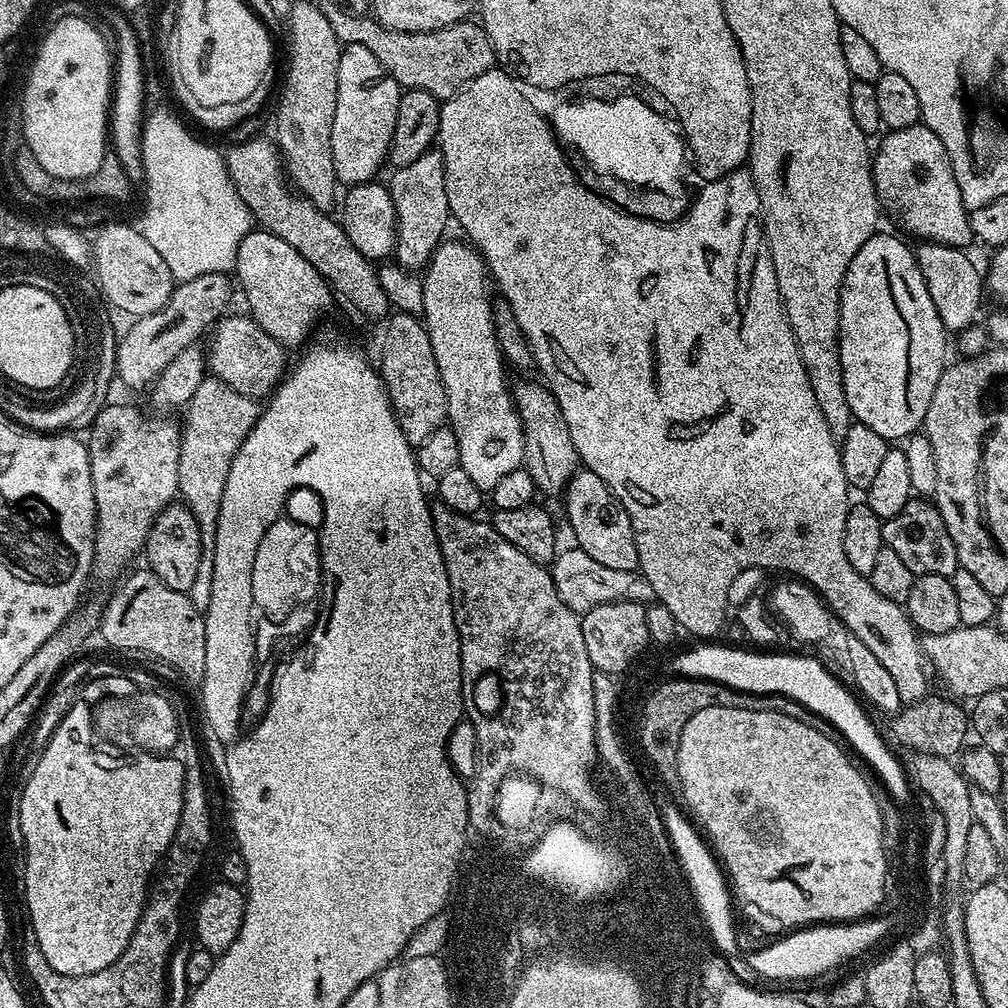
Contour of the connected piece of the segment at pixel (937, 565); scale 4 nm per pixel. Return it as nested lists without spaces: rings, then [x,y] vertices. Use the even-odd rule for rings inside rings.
[[[913,498],[894,514],[894,518],[883,521],[883,547],[894,550],[906,566],[917,576],[938,574],[951,577],[957,570],[954,542],[946,530],[946,522],[942,522],[942,514],[935,503],[928,498]]]

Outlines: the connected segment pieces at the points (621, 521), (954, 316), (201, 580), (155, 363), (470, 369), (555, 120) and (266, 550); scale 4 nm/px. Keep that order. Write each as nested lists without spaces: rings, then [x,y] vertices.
[[[577,470],[568,481],[568,487],[562,493],[562,501],[564,500],[564,512],[568,515],[568,524],[572,527],[572,536],[575,547],[581,548],[586,554],[590,554],[590,558],[594,558],[594,562],[602,562],[602,566],[611,566],[613,570],[630,570],[637,571],[640,566],[638,558],[638,546],[636,545],[636,535],[632,529],[630,522],[630,514],[626,514],[626,510],[618,503],[616,496],[606,486],[606,482],[602,482],[602,478],[598,478],[598,474],[587,470]]]
[[[924,242],[915,249],[916,265],[930,294],[930,302],[934,302],[934,310],[938,310],[938,318],[942,322],[945,333],[959,334],[977,323],[976,315],[980,312],[980,299],[986,296],[986,284],[982,272],[962,248],[951,248],[945,244]]]
[[[206,378],[198,386],[198,390],[194,390],[183,409],[185,412],[180,430],[178,492],[198,522],[202,542],[202,554],[198,558],[198,575],[194,577],[194,586],[190,586],[186,595],[201,614],[207,612],[210,594],[214,590],[214,542],[226,478],[236,451],[240,449],[260,417],[261,409],[256,408],[256,404],[257,401],[253,397],[244,396],[226,382]]]
[[[222,272],[214,274],[198,274],[198,278],[181,280],[175,285],[173,292],[170,294],[169,301],[162,306],[156,313],[146,314],[145,316],[133,319],[129,328],[119,337],[116,345],[116,368],[115,375],[124,379],[124,384],[128,388],[147,389],[186,350],[190,345],[197,343],[201,338],[200,335],[207,333],[229,311],[228,299],[232,296],[233,281]]]
[[[451,238],[445,239],[436,247],[436,252],[429,260],[427,268],[423,269],[422,323],[428,329],[430,346],[433,347],[434,359],[441,372],[442,386],[445,387],[448,403],[447,423],[454,430],[454,438],[458,438],[459,468],[470,474],[474,486],[478,486],[480,492],[488,494],[494,486],[498,486],[498,482],[505,474],[510,474],[510,470],[523,465],[524,435],[520,425],[520,415],[516,412],[516,403],[512,401],[510,380],[504,377],[506,361],[500,354],[500,347],[494,334],[490,291],[488,292],[490,276],[486,271],[484,257],[475,247],[464,244],[459,244]]]
[[[624,96],[621,100],[572,100],[569,104],[560,104],[553,110],[552,116],[550,112],[550,123],[559,139],[565,145],[576,148],[586,158],[586,162],[590,162],[599,172],[606,174],[615,174],[620,172],[620,176],[628,176],[629,180],[644,180],[644,184],[656,184],[656,188],[664,188],[664,193],[671,196],[680,196],[684,188],[684,156],[686,160],[686,144],[682,139],[681,133],[675,127],[671,128],[654,109],[648,104],[643,104],[640,100],[631,100],[630,97]]]
[[[291,523],[276,524],[271,532],[266,533],[264,543],[252,557],[251,586],[257,601],[269,610],[284,609],[303,593],[312,592],[319,576],[319,566],[320,551],[308,529]]]

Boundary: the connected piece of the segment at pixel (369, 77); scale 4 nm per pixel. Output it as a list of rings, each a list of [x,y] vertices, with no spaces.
[[[349,44],[341,51],[338,106],[334,106],[334,122],[330,130],[334,170],[341,185],[366,184],[377,179],[376,171],[388,160],[401,95],[400,84],[365,46]]]

